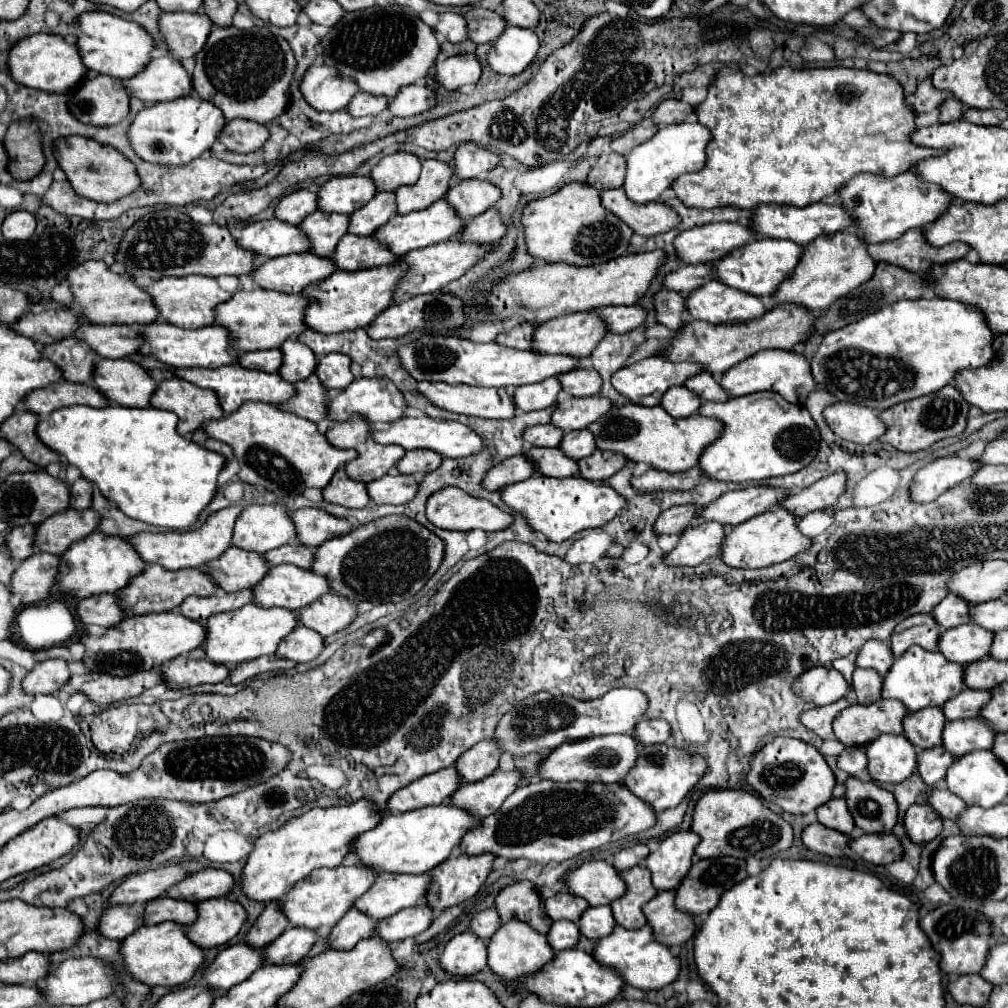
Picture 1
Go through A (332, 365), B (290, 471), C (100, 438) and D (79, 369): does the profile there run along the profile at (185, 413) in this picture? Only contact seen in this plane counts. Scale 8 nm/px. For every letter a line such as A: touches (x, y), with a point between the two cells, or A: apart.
A: apart
B: touches (212, 420)
C: touches (171, 412)
D: apart

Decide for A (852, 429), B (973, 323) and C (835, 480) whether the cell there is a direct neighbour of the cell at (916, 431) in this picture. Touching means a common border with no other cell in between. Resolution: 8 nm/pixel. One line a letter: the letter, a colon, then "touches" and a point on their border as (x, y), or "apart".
A: touches (884, 423)
B: touches (916, 398)
C: apart

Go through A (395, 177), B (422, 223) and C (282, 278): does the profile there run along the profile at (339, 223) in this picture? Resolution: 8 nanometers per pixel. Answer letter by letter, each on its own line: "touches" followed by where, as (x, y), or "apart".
A: apart
B: apart
C: touches (319, 254)

